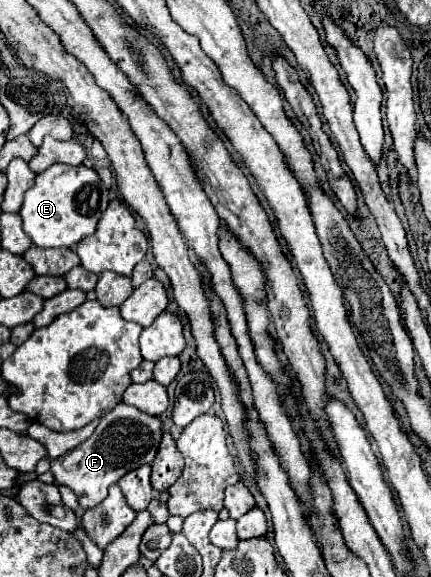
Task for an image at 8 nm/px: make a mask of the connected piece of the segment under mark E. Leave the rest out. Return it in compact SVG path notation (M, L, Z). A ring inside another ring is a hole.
M53 164L45 172L37 174L35 186L25 194L25 202L19 210L23 218L23 230L39 248L71 248L85 236L91 236L105 208L109 206L109 190L93 168Z

